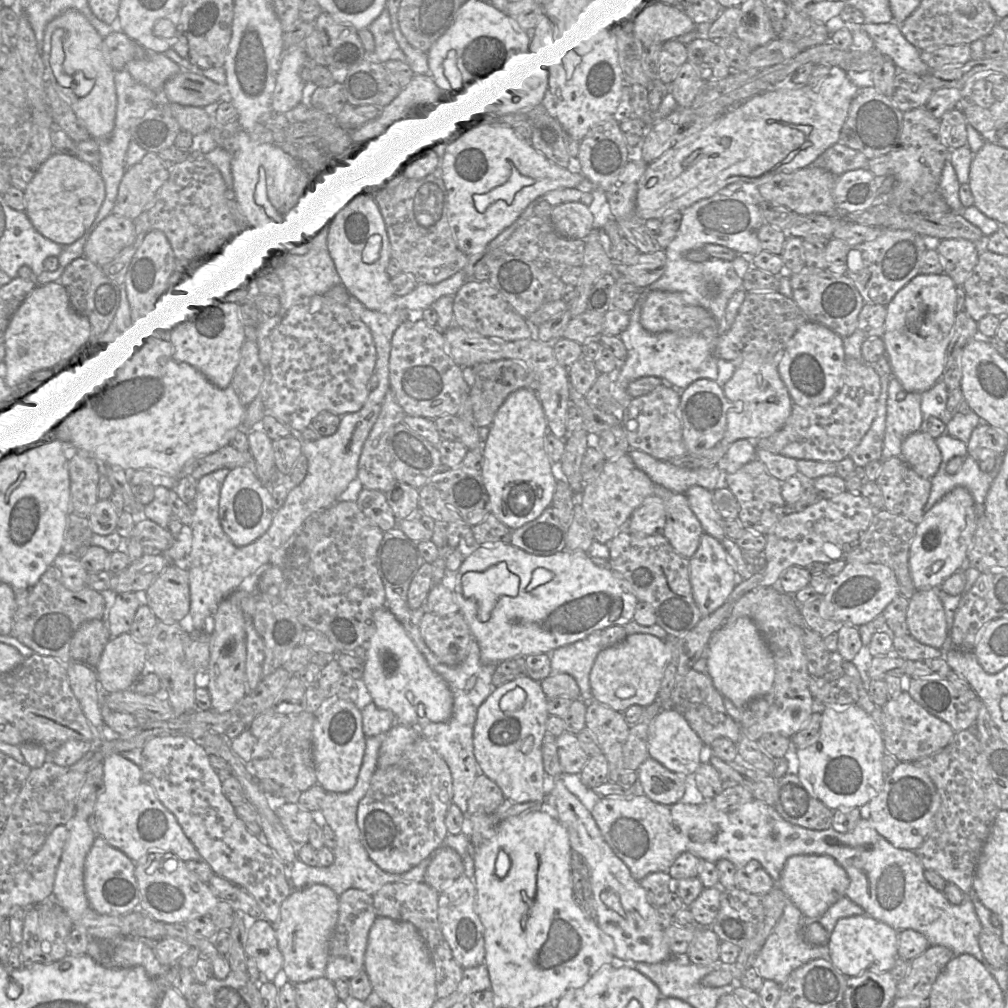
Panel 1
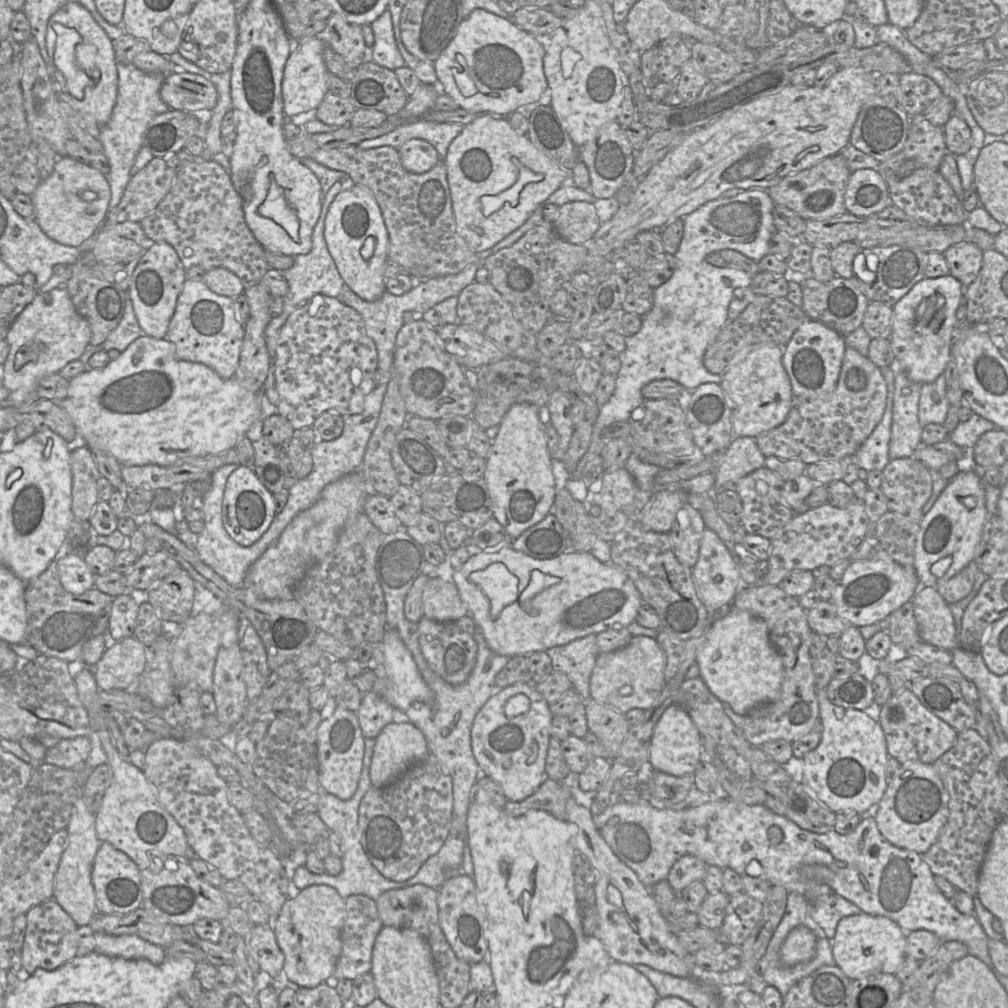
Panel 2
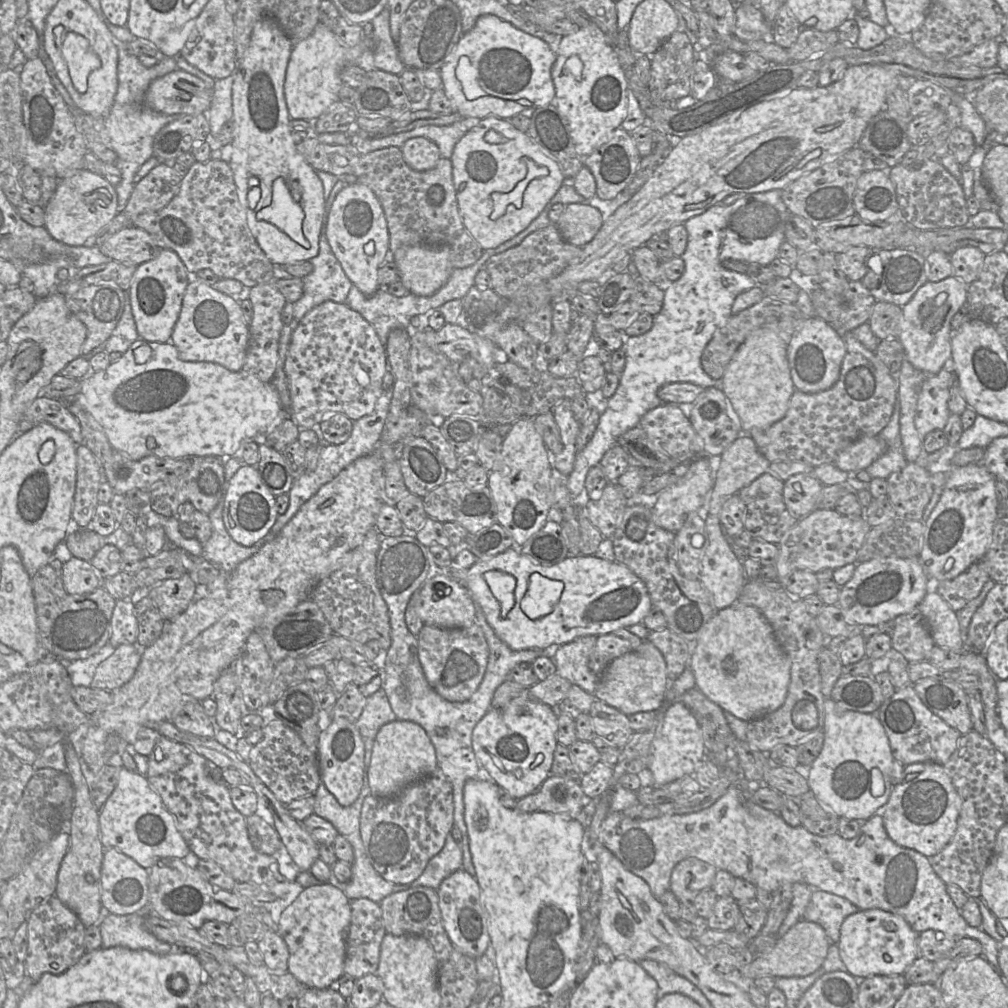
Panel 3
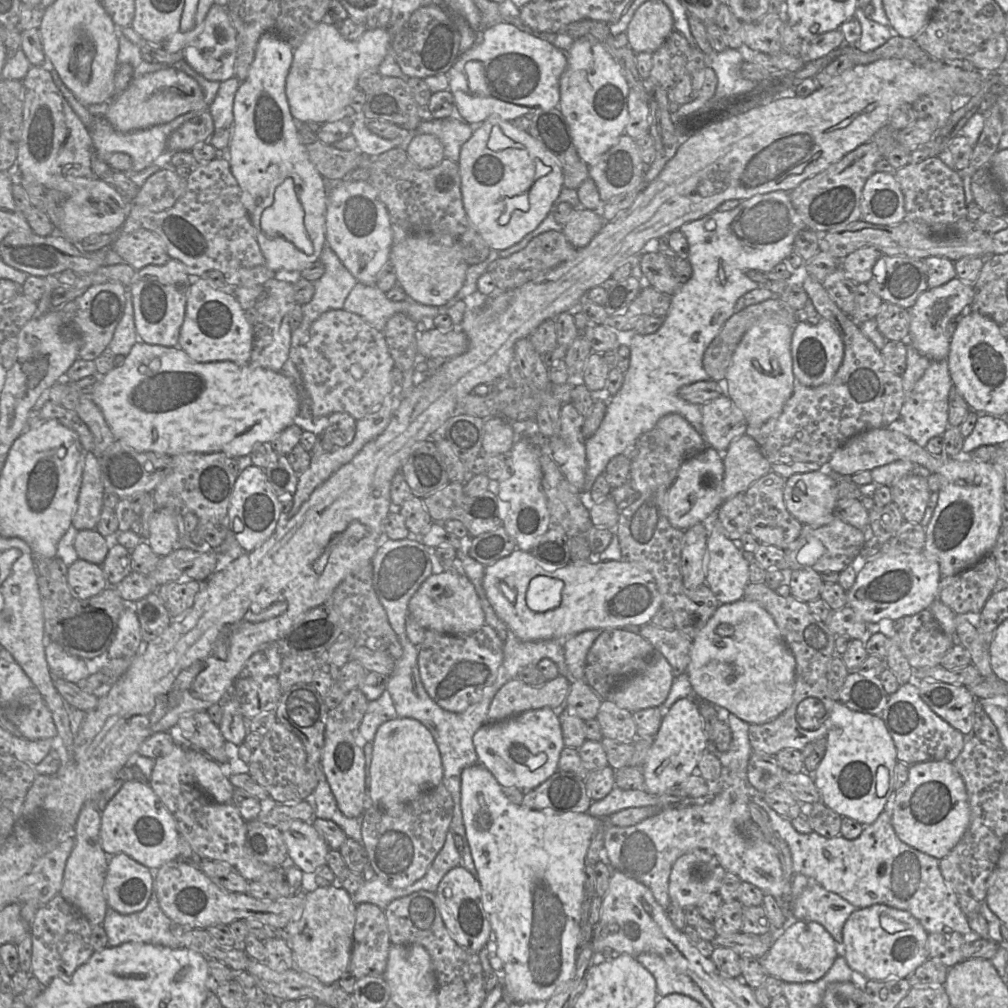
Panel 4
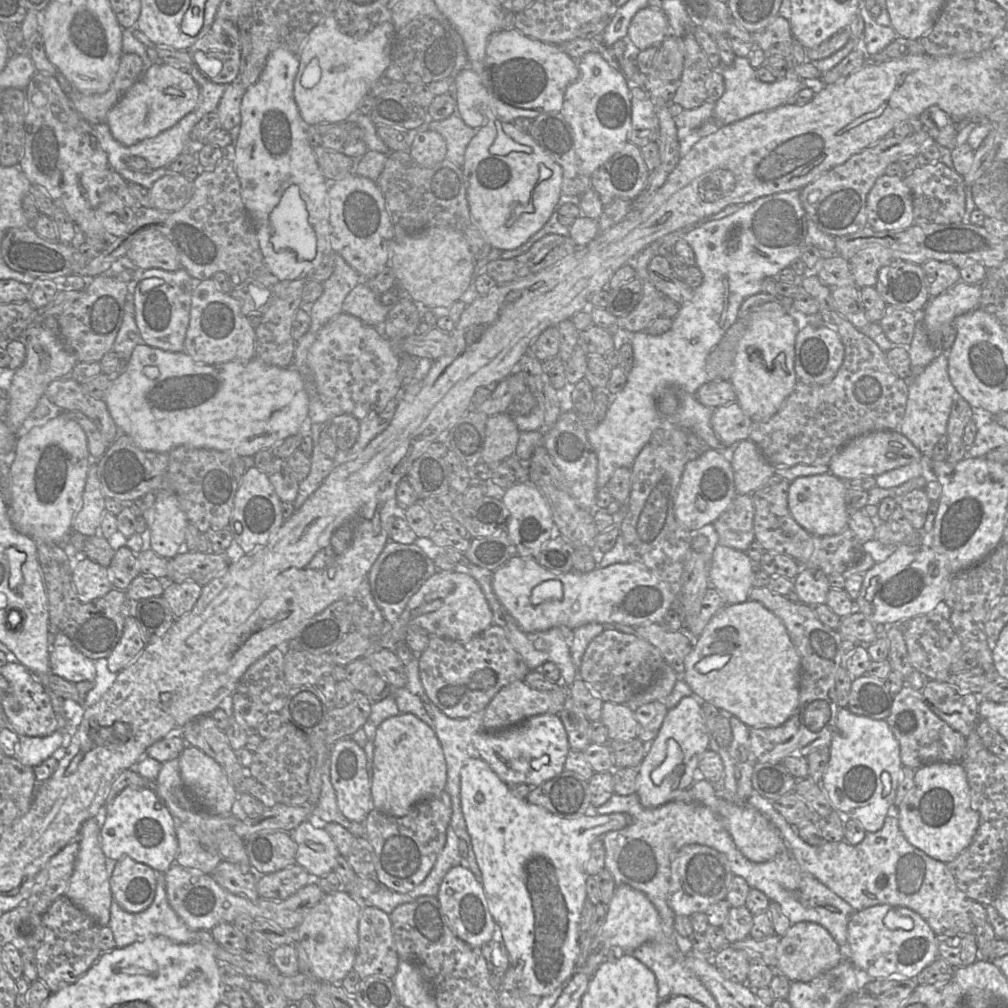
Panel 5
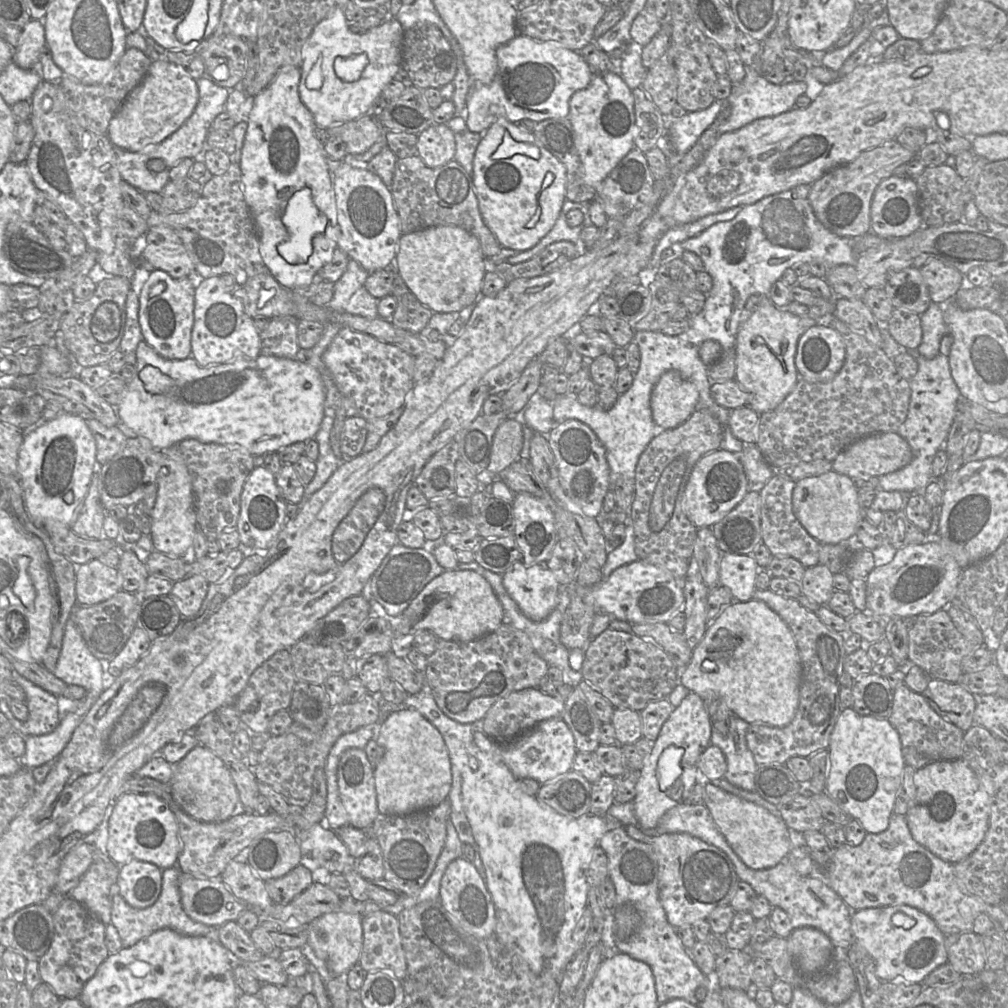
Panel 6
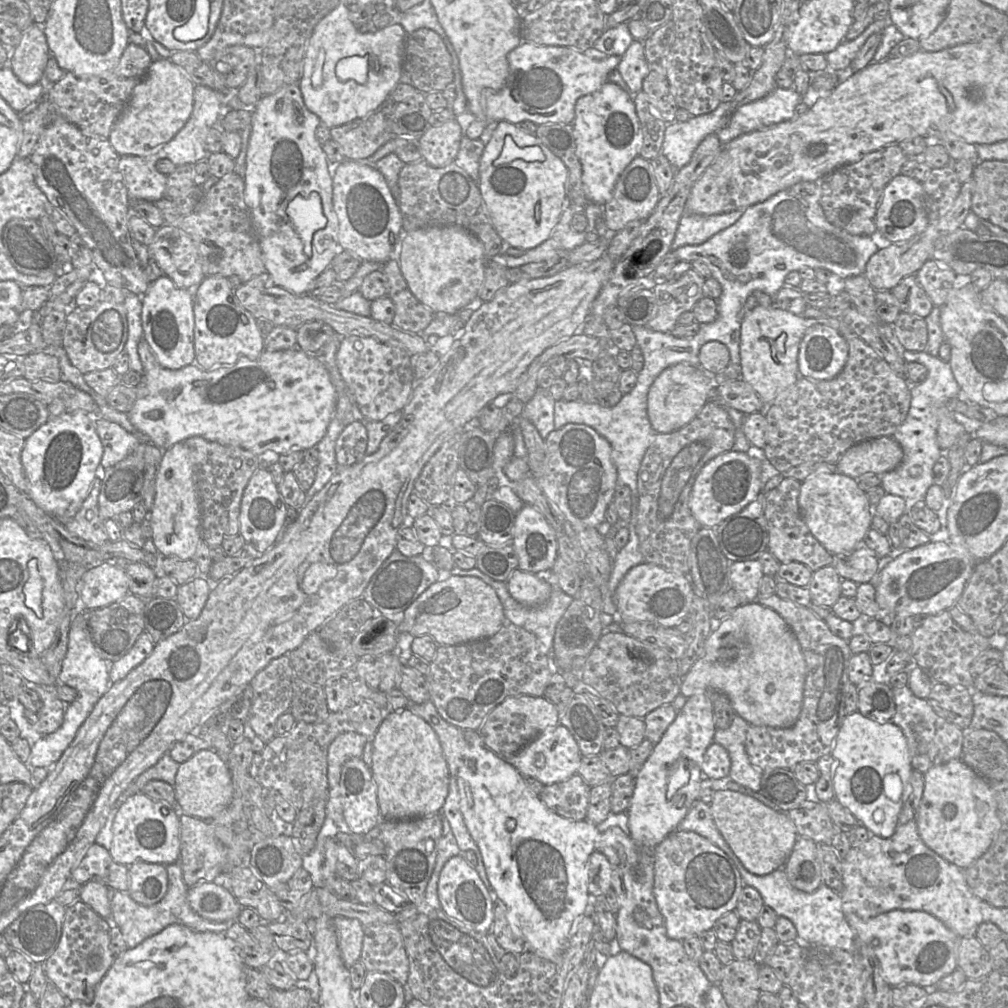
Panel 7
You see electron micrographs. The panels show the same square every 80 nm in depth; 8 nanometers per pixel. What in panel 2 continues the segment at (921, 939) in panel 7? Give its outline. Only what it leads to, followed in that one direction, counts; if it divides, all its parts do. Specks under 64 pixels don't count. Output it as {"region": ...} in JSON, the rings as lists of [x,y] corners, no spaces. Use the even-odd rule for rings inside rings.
{"region":[[[864,912],[839,921],[831,946],[835,965],[851,980],[872,974],[896,974],[907,957],[906,932],[888,917]]]}

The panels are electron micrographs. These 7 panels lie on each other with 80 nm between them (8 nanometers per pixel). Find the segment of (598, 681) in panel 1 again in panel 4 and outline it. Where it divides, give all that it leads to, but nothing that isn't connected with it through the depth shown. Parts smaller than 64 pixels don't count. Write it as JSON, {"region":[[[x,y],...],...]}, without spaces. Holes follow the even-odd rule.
{"region":[[[654,652],[646,668],[623,678],[607,699],[632,713],[651,707],[661,707],[668,697],[674,676],[669,662]]]}

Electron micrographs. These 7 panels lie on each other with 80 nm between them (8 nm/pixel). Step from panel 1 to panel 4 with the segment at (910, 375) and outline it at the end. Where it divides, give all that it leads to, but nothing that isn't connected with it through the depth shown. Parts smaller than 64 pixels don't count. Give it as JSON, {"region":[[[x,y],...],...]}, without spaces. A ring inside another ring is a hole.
{"region":[[[958,277],[946,284],[928,288],[921,293],[910,309],[910,330],[908,340],[914,348],[931,361],[947,360],[950,351],[948,324],[961,316],[970,307],[974,298],[973,285],[967,284]]]}

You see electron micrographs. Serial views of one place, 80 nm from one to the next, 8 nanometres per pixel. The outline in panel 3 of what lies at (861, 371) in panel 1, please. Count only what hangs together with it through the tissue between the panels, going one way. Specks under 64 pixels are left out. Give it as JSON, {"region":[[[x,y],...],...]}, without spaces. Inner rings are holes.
{"region":[[[852,334],[843,335],[846,345],[839,378],[828,390],[806,394],[795,390],[785,416],[766,429],[753,429],[749,435],[755,442],[759,452],[770,462],[792,461],[802,462],[813,467],[834,463],[837,454],[863,436],[877,436],[889,423],[894,411],[898,395],[898,380],[876,356],[866,349]]]}

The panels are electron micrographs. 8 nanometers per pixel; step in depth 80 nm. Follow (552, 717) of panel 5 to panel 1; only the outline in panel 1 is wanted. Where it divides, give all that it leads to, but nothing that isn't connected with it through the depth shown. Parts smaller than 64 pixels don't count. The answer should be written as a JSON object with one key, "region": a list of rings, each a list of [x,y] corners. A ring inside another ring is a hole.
{"region":[[[528,675],[495,687],[479,707],[473,732],[474,755],[484,775],[499,786],[506,799],[524,803],[545,798],[542,741],[549,715],[540,681]]]}

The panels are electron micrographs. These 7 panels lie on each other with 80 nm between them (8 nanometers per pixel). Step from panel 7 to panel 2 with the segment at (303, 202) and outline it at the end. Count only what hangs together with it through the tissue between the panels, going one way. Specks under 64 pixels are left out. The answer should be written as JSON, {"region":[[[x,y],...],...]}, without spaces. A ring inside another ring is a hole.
{"region":[[[271,173],[271,184],[265,201],[259,206],[258,213],[279,224],[295,241],[299,242],[299,221],[296,213],[289,207],[284,190],[274,180]]]}

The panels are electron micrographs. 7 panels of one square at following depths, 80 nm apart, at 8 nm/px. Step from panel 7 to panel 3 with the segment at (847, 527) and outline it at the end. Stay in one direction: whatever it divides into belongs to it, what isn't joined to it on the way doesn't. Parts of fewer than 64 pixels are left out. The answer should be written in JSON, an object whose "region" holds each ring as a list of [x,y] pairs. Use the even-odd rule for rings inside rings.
{"region":[[[796,474],[784,481],[783,497],[789,512],[803,518],[817,509],[823,484],[810,474]]]}

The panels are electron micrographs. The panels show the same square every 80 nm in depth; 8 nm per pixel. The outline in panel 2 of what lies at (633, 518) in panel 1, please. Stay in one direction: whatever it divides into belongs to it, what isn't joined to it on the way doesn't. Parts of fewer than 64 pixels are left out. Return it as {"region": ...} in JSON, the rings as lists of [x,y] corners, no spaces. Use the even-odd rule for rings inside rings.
{"region":[[[684,490],[652,493],[638,512],[638,520],[646,530],[668,533],[676,520],[677,512],[688,502]]]}

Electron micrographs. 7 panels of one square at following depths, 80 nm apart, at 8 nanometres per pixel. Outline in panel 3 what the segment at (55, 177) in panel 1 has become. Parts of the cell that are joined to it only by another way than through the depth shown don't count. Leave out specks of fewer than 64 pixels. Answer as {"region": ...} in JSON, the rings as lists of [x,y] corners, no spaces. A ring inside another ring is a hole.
{"region":[[[82,169],[58,182],[56,191],[45,210],[48,233],[57,241],[69,246],[84,246],[88,238],[95,236],[118,213],[115,187],[103,176]]]}

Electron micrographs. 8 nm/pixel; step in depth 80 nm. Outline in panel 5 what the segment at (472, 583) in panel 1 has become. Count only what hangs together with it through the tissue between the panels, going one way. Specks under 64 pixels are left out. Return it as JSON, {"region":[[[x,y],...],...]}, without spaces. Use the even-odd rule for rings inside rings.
{"region":[[[515,555],[493,572],[492,588],[502,606],[524,632],[545,631],[554,627],[570,632],[588,623],[634,627],[659,623],[675,602],[675,595],[657,572],[636,562],[597,566],[587,573],[574,570],[553,573],[540,565],[536,558]],[[546,580],[561,581],[562,599],[535,605],[531,602],[532,590]]]}

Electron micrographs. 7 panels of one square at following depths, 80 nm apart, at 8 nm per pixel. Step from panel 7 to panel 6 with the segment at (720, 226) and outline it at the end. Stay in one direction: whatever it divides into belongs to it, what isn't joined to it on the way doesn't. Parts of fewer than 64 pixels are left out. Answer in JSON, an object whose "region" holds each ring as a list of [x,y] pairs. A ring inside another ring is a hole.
{"region":[[[736,206],[720,213],[702,217],[694,222],[677,225],[666,231],[656,243],[647,268],[638,273],[641,283],[642,281],[647,280],[649,277],[649,271],[657,270],[659,267],[661,254],[665,249],[671,247],[671,245],[674,243],[681,243],[688,238],[700,234],[717,222],[732,220],[742,210],[743,207],[744,206]]]}

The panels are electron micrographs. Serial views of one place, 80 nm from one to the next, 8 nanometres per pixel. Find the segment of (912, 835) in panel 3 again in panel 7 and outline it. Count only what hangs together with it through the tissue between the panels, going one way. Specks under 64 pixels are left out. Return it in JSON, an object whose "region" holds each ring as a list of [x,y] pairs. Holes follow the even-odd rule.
{"region":[[[952,759],[925,772],[924,784],[915,817],[921,839],[943,859],[961,869],[968,868],[989,849],[1000,829],[990,783],[963,760]]]}

